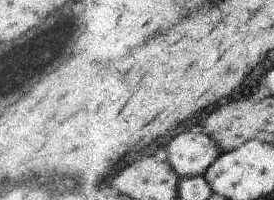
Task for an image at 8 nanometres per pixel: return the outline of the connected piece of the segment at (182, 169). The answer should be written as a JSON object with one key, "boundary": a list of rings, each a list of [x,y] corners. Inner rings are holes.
{"boundary":[[[186,131],[178,134],[166,145],[166,149],[170,153],[170,162],[174,169],[183,178],[195,178],[206,175],[207,171],[219,161],[220,156],[224,155],[220,143],[216,141],[210,134],[205,131],[194,133],[194,131]]]}

